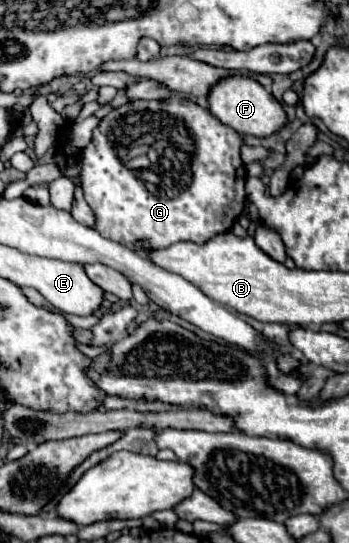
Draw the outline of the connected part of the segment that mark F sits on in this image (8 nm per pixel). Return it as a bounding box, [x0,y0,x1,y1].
[209,77,287,137]

